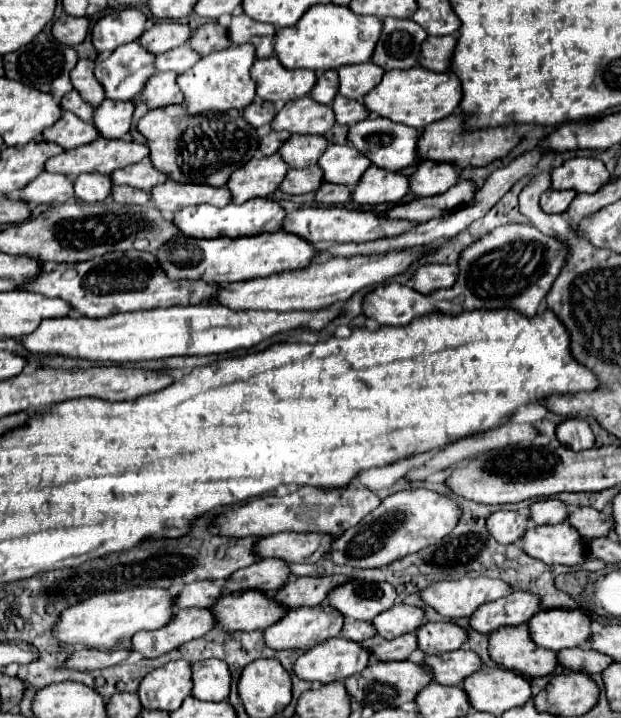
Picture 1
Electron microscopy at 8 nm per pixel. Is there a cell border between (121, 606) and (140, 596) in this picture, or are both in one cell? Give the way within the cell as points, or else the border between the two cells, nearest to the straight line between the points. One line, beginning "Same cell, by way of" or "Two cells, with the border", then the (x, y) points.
Same cell, by way of (132, 608)

